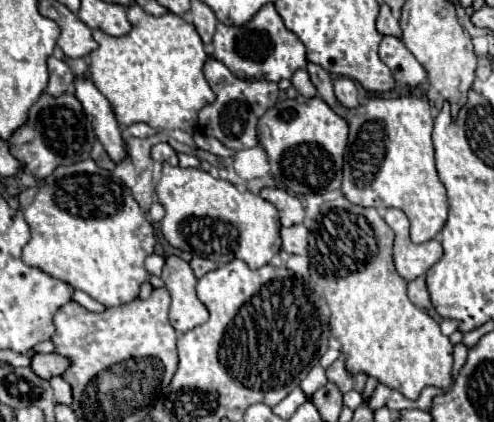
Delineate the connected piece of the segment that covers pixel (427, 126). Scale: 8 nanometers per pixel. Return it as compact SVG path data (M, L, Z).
M309 63L307 71L325 103L349 125L341 187L345 197L361 207L397 207L411 221L413 243L433 239L447 221L447 195L435 169L435 151L431 141L433 117L429 103L417 97L375 97L365 105L345 109L343 105L335 103L330 74L317 63Z

